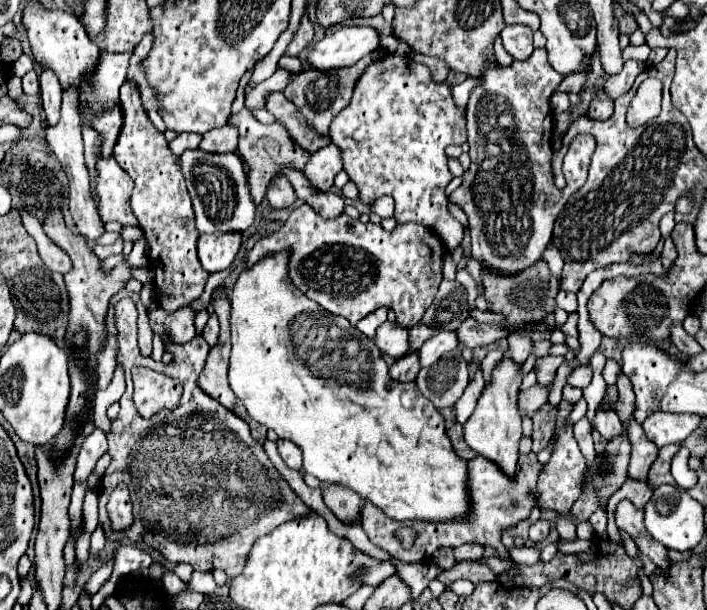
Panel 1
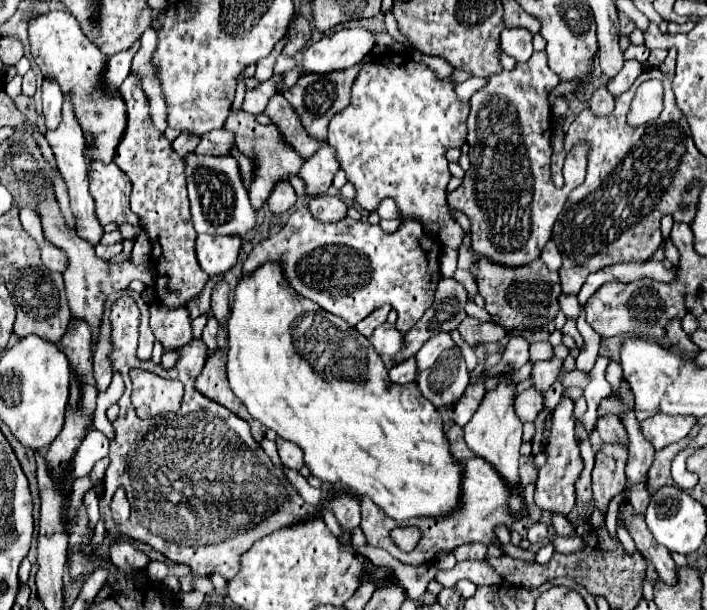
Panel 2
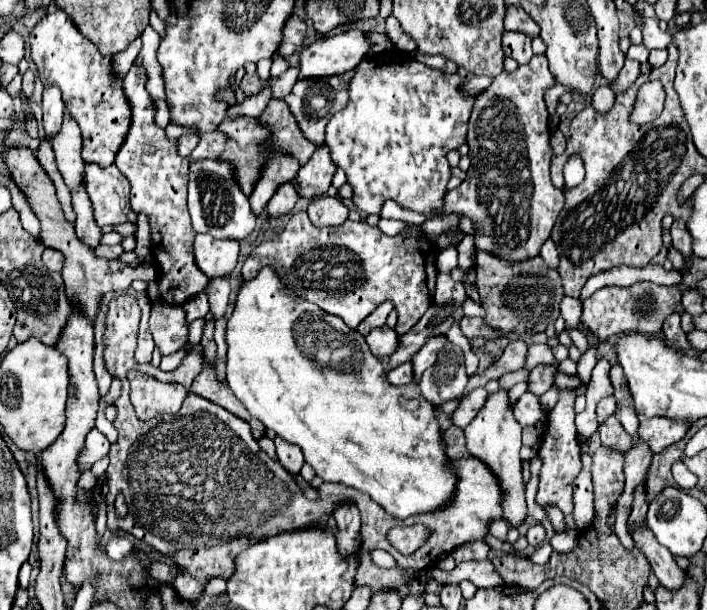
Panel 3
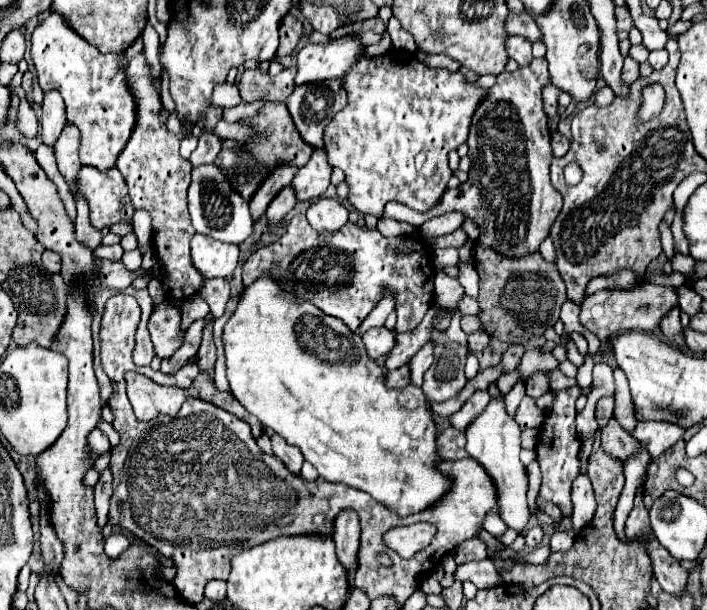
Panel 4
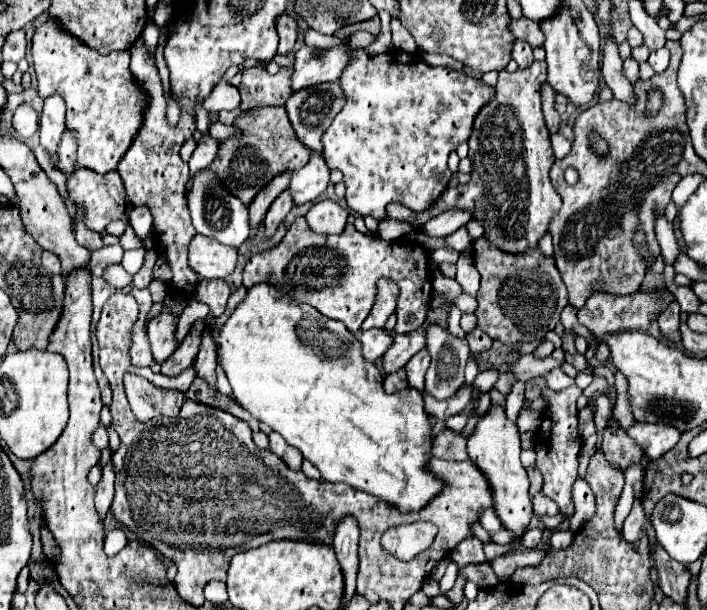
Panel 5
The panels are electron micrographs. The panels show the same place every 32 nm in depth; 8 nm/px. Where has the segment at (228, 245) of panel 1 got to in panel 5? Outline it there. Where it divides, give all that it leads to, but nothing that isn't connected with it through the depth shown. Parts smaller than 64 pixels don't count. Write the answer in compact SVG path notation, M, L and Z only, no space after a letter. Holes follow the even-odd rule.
M196 234L190 242L188 260L192 262L192 270L198 272L200 278L226 278L236 268L238 250L208 236Z

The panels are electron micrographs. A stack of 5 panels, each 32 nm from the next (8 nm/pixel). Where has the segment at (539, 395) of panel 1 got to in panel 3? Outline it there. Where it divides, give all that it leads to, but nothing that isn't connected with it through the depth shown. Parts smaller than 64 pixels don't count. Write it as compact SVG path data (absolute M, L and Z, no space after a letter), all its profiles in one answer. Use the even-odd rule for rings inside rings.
M526 390L524 396L520 396L520 400L514 406L514 416L516 420L526 426L526 424L536 424L542 420L542 406L540 406L540 396L536 396L534 392Z

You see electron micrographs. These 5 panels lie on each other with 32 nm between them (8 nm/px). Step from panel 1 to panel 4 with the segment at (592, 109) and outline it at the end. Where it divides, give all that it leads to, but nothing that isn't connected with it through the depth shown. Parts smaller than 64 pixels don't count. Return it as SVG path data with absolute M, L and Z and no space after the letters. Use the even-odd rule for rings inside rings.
M609 86L598 89L595 93L595 105L605 107L610 105L615 98L615 94Z

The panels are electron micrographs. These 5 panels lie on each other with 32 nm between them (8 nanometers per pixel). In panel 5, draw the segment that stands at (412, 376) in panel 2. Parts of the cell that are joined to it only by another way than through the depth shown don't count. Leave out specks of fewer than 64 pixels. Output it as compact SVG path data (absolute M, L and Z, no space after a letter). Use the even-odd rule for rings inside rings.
M400 368L398 372L386 374L386 378L384 378L386 392L396 392L396 390L402 390L406 386L408 386L408 378L406 378L406 370L404 368Z

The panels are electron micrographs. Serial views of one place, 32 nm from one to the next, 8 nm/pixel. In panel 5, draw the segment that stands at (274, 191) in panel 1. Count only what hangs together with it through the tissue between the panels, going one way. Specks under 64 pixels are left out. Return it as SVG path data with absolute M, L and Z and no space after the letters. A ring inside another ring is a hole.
M284 190L278 196L278 200L272 202L272 206L266 212L266 218L264 218L264 222L266 222L266 236L274 236L276 226L284 220L284 216L292 210L292 206L294 206L292 194L290 194L290 190Z

